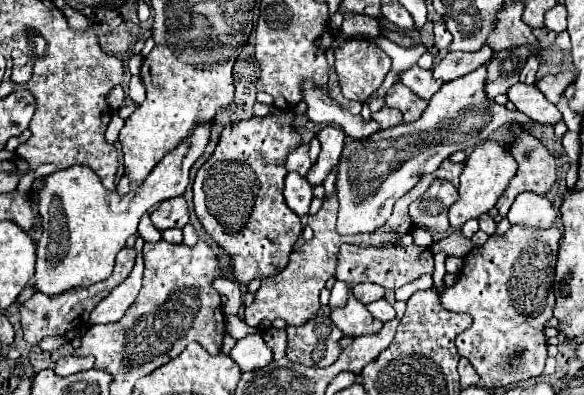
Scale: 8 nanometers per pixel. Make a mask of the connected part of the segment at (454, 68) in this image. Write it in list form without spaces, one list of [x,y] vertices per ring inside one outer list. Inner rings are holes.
[[[488,46],[480,48],[478,52],[448,52],[436,66],[434,66],[434,78],[442,82],[456,80],[478,66],[486,64],[492,58],[492,50]]]

